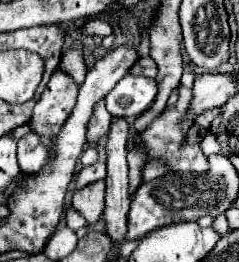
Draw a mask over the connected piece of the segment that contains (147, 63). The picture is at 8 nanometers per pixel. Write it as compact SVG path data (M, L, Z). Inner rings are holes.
M140 58L138 64L134 64L132 74L138 74L138 76L156 76L158 74L156 62L152 58Z

